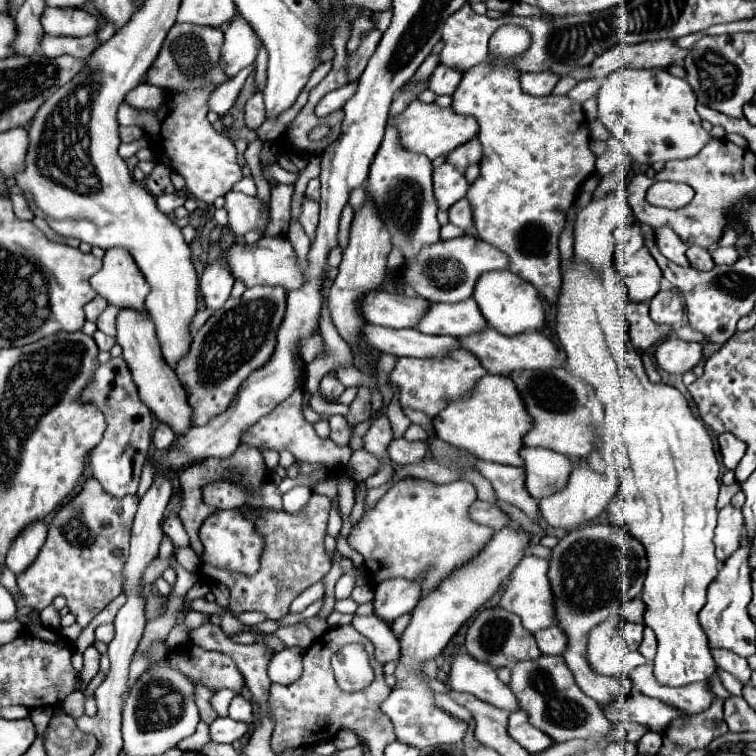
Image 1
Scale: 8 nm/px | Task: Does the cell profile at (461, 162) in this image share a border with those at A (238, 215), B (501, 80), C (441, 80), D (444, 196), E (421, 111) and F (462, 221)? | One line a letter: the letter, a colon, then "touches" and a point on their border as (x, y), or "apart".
A: apart
B: touches (481, 149)
C: apart
D: touches (454, 166)
E: touches (461, 145)
F: apart

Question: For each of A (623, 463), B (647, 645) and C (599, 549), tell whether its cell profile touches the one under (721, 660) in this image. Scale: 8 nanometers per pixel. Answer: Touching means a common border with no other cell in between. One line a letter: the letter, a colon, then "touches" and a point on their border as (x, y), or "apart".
A: touches (712, 657)
B: apart
C: apart

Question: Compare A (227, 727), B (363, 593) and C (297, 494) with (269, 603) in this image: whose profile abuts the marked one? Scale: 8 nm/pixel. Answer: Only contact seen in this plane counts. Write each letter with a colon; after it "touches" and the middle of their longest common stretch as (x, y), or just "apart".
A: apart
B: apart
C: touches (302, 512)

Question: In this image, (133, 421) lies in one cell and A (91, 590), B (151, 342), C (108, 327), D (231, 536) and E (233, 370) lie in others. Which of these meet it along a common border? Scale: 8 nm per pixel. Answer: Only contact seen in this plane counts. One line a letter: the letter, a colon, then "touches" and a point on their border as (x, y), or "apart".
A: touches (109, 493)
B: touches (137, 388)
C: apart
D: apart
E: apart

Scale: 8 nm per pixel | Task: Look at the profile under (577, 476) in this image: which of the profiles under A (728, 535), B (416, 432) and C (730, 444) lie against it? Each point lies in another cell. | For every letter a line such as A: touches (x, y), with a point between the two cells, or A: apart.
A: apart
B: apart
C: apart

